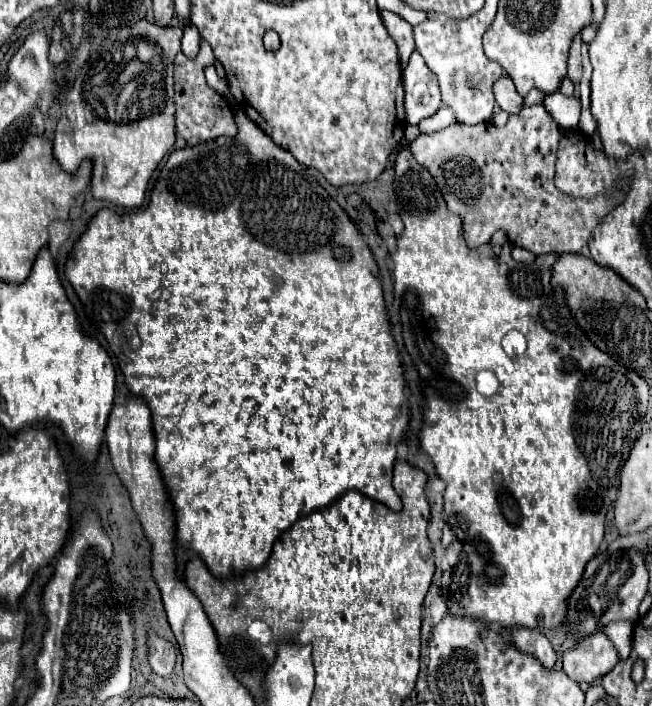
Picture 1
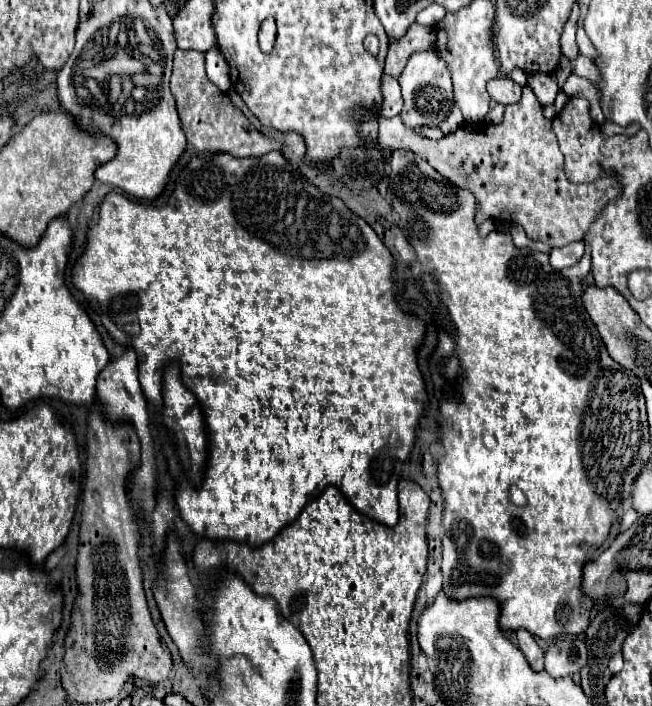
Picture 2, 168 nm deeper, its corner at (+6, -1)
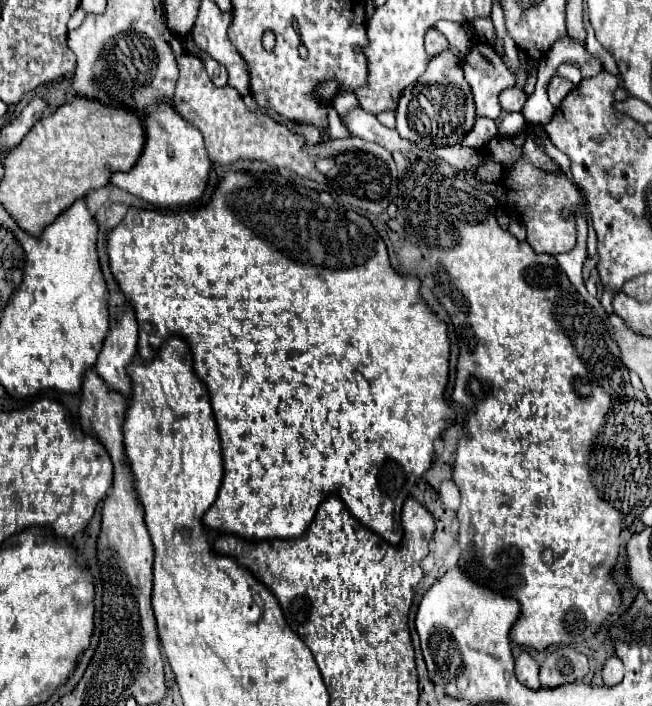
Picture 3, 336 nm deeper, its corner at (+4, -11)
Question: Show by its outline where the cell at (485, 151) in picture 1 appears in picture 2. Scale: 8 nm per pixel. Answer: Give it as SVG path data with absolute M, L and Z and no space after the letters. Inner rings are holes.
M523 86L523 96L517 104L505 106L505 120L497 126L489 124L489 122L465 124L441 140L427 140L427 138L423 140L415 134L413 128L407 128L399 116L379 118L377 144L389 152L393 152L397 148L411 150L411 152L419 154L423 160L427 160L451 184L455 184L459 188L469 188L477 196L477 202L479 202L479 206L477 206L477 222L479 224L485 222L487 218L513 222L513 224L519 224L525 228L527 238L547 242L553 248L569 246L571 242L583 240L583 236L589 230L589 226L593 224L597 212L601 212L601 208L605 204L615 200L617 190L619 190L619 184L613 180L613 176L599 178L589 186L577 186L565 178L563 154L561 154L557 138L553 134L551 120L547 120L543 116L541 104L529 86Z

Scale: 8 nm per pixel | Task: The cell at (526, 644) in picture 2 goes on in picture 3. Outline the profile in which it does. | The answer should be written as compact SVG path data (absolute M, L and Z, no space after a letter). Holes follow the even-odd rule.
M521 652L521 656L517 658L515 674L521 680L521 684L525 684L527 688L537 690L541 686L539 684L539 666L537 666L537 662L527 652Z

